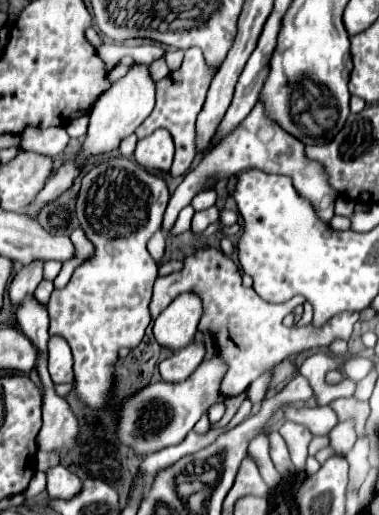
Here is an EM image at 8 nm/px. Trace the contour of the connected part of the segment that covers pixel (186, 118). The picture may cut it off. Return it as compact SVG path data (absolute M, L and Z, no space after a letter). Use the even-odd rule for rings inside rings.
M199 47L187 49L185 65L179 71L173 71L165 79L159 81L155 109L135 131L135 135L139 139L145 137L145 135L151 135L159 127L165 127L165 129L171 131L175 145L174 158L170 169L170 174L173 177L183 175L189 169L189 165L195 157L195 119L197 119L197 115L203 107L211 77L213 77L213 71L207 67L207 63L203 59L203 51Z

